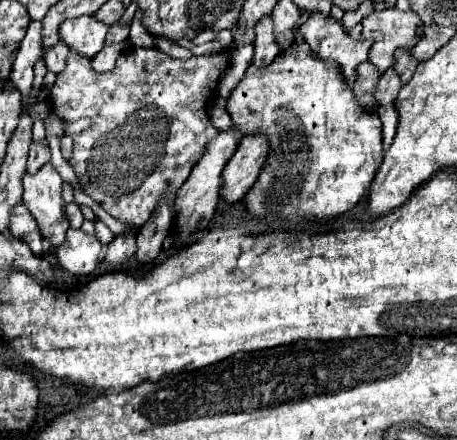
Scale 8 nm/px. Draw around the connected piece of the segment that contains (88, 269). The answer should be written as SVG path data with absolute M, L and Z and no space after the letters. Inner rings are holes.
M64 244L62 246L62 257L60 256L61 267L76 274L76 276L88 276L98 268L98 254L100 254L100 244ZM62 259L62 260L61 260Z

